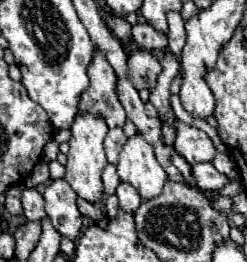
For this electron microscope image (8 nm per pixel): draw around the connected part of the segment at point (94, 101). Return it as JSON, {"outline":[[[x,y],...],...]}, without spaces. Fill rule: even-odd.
{"outline":[[[98,48],[94,52],[94,60],[90,62],[88,78],[90,78],[90,86],[82,92],[78,110],[104,116],[108,126],[124,126],[126,112],[116,96],[114,68],[110,68],[110,64],[106,64],[106,56],[102,56],[102,52],[98,52]]]}

